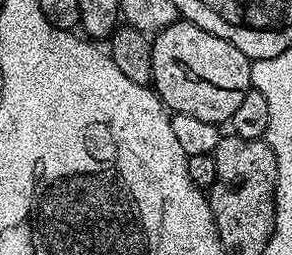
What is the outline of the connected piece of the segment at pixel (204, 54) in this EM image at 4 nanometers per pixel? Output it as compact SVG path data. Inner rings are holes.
M178 19L170 27L152 37L152 72L151 88L155 89L160 100L172 113L194 115L205 123L223 126L231 122L234 111L242 104L242 99L252 88L252 61L234 43L222 39L218 35L210 35L210 31L202 31L189 21Z

